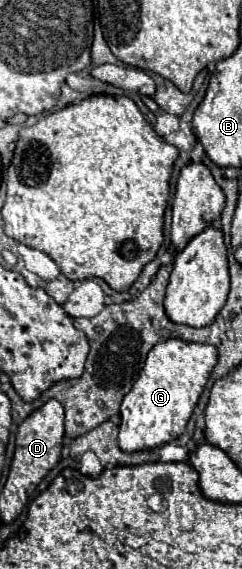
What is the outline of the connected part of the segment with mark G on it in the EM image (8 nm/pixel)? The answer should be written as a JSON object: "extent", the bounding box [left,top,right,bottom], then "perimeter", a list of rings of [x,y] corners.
{"extent":[120,339,218,453],"perimeter":[[[168,339],[154,345],[146,357],[140,377],[120,407],[120,449],[126,453],[152,451],[168,441],[178,439],[186,429],[186,423],[208,383],[216,361],[218,351],[212,345],[186,343],[182,339]]]}

